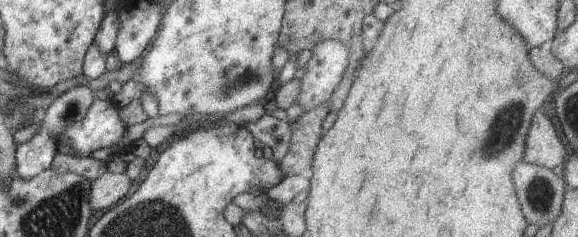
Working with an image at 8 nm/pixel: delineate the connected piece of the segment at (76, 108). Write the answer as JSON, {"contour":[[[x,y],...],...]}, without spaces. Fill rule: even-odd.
{"contour":[[[85,76],[81,84],[77,84],[69,88],[67,91],[59,95],[52,103],[45,109],[45,116],[40,121],[39,131],[27,142],[18,144],[16,148],[16,172],[21,178],[33,178],[42,170],[56,164],[54,156],[58,153],[58,143],[63,134],[64,129],[70,127],[72,124],[79,122],[85,118],[90,104],[96,99],[95,90],[87,86],[91,78]]]}

